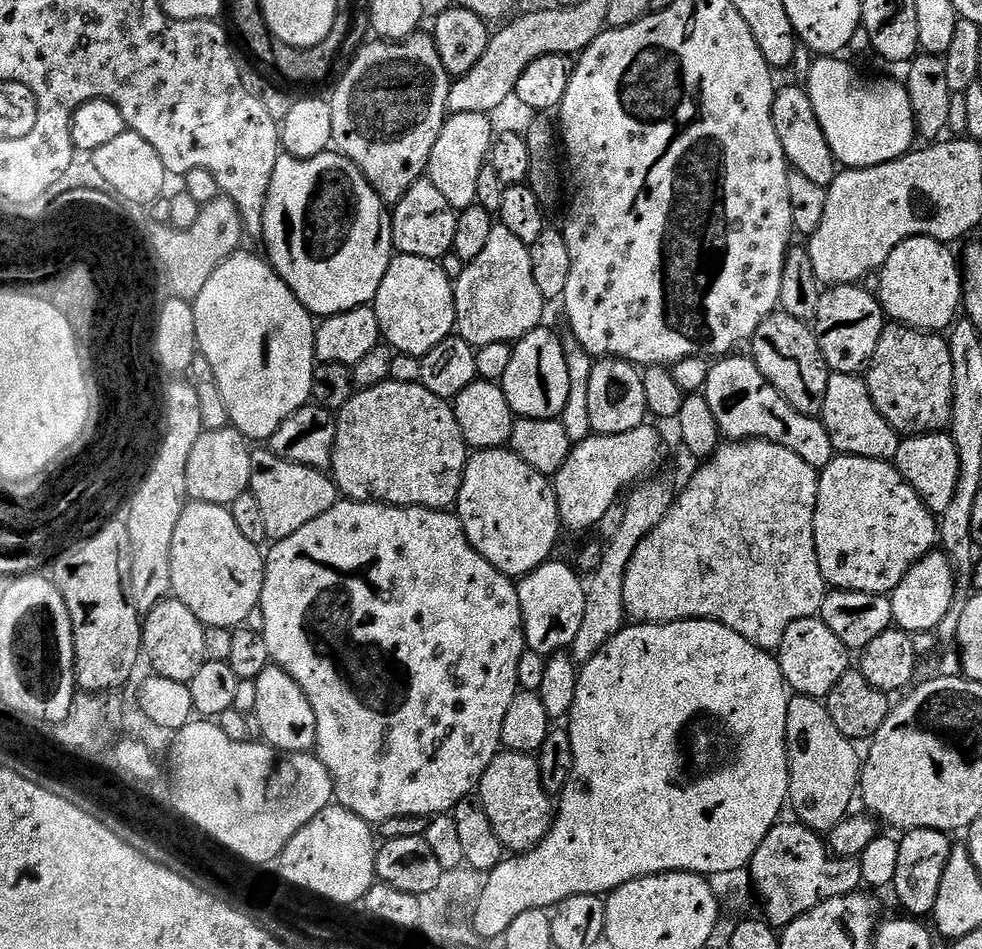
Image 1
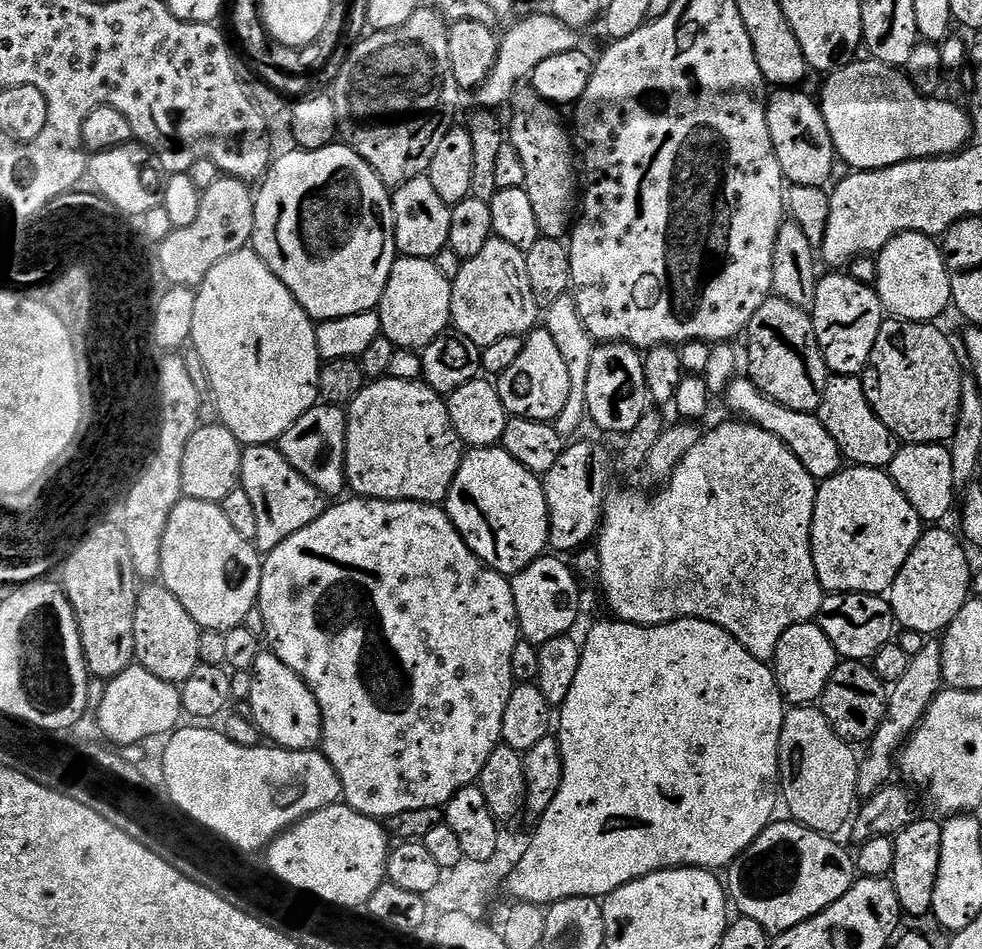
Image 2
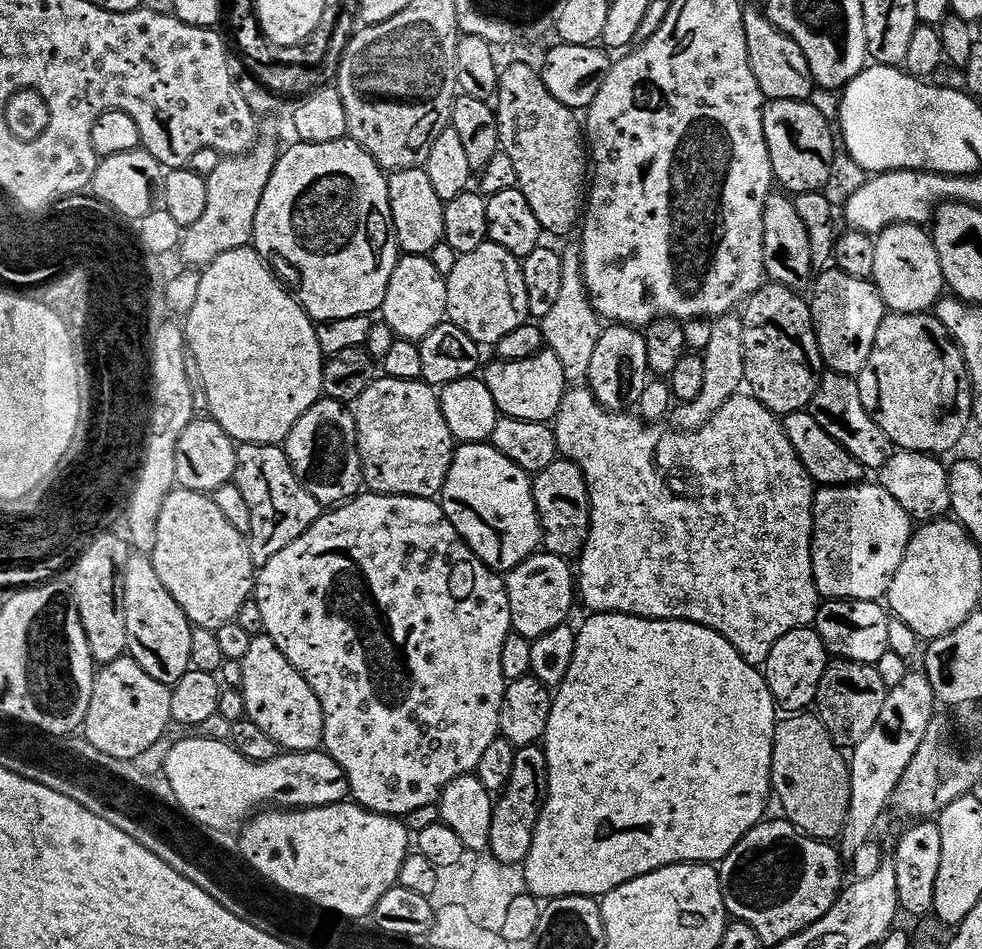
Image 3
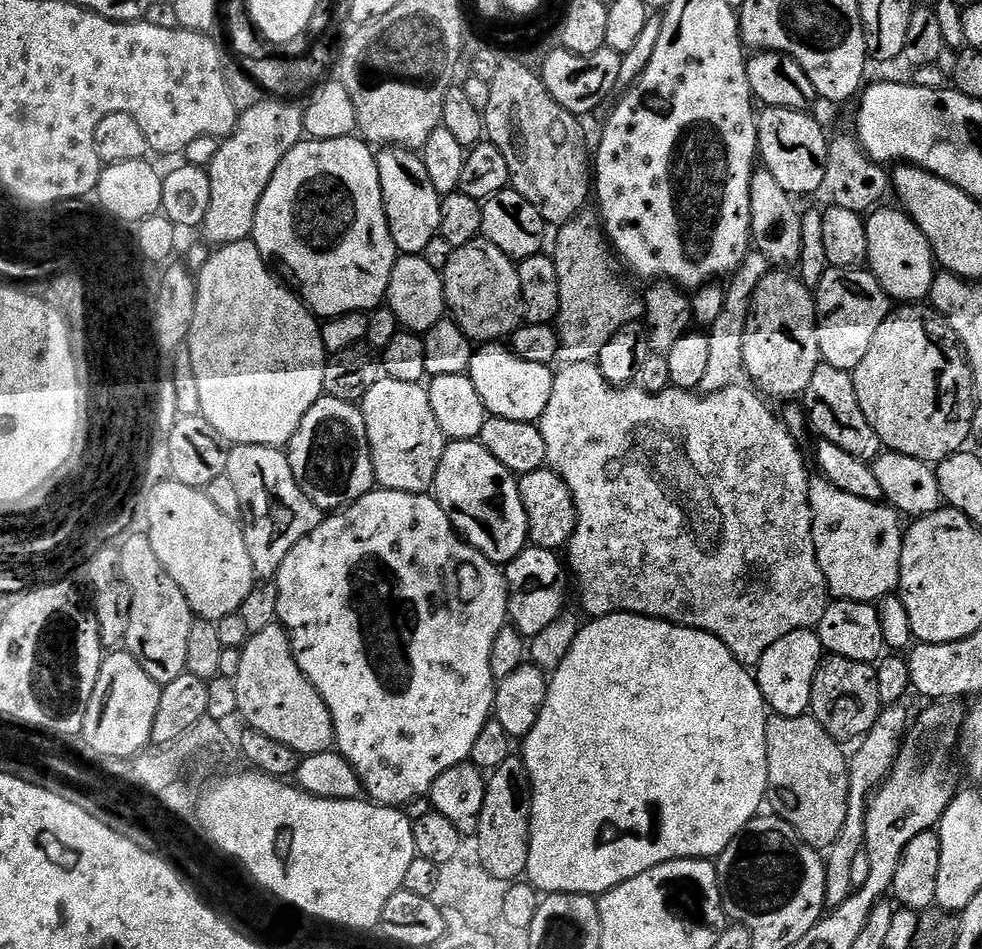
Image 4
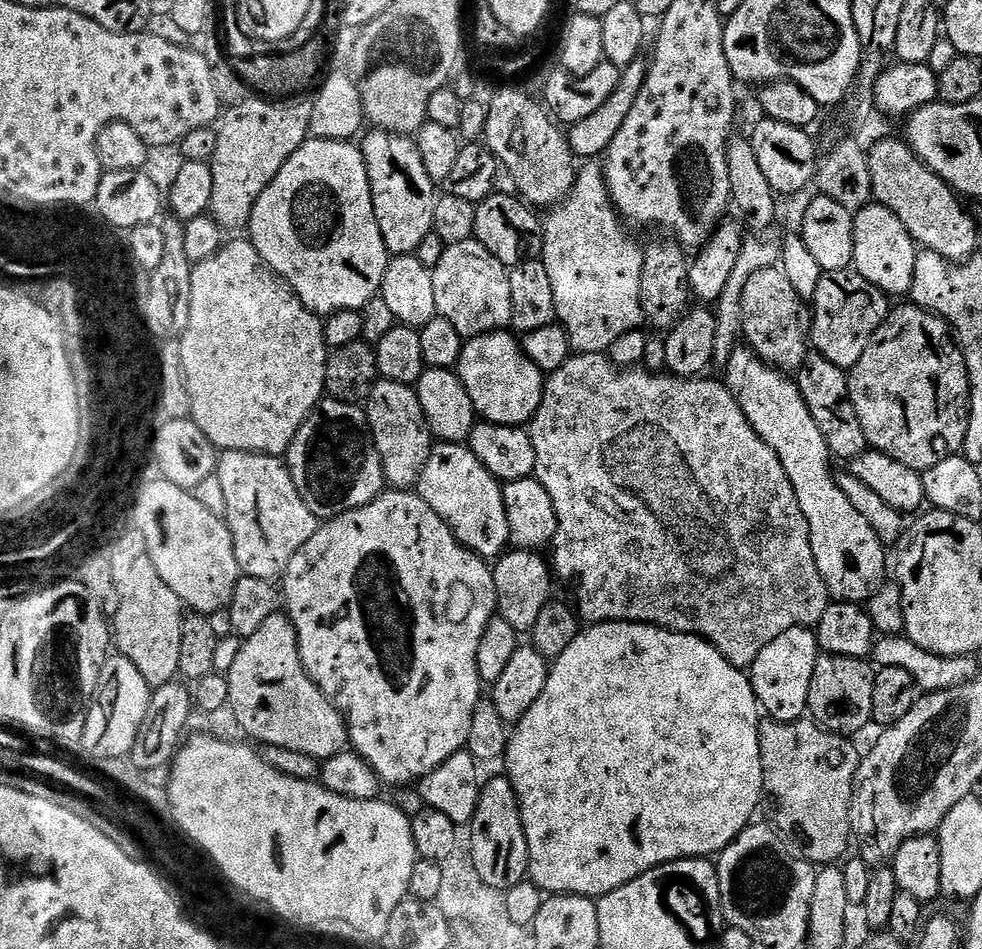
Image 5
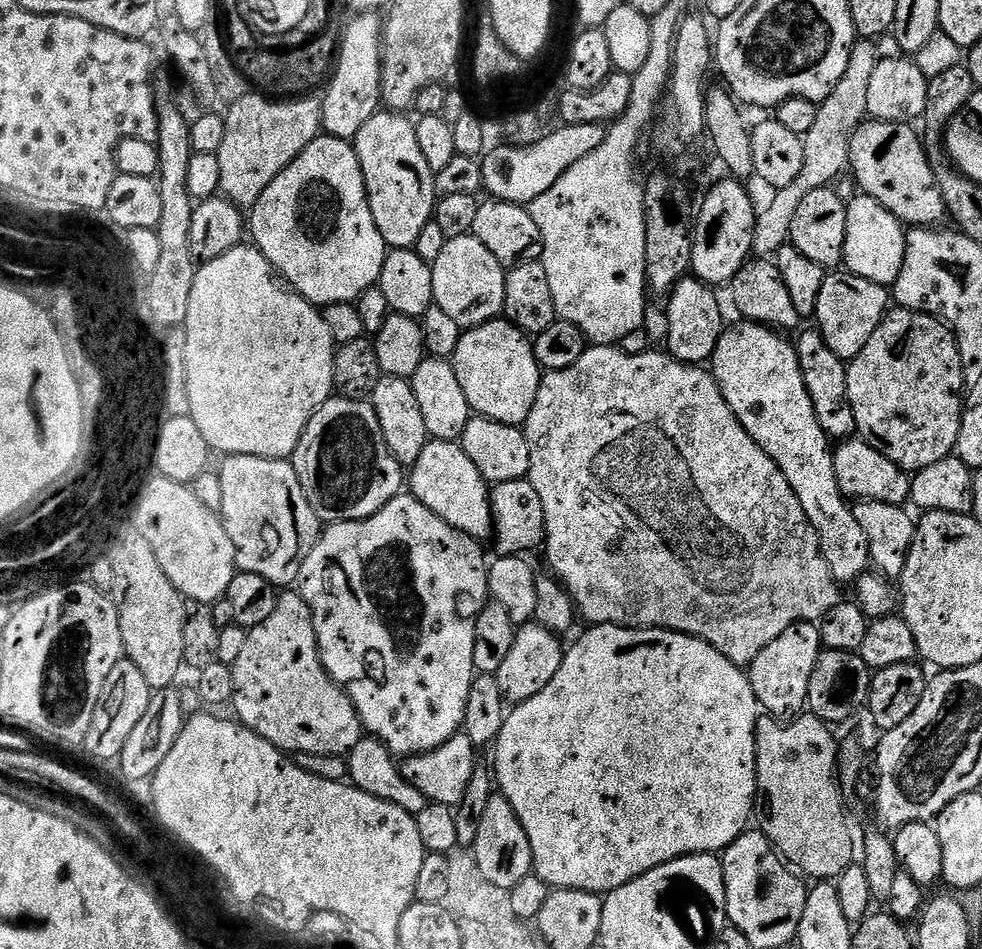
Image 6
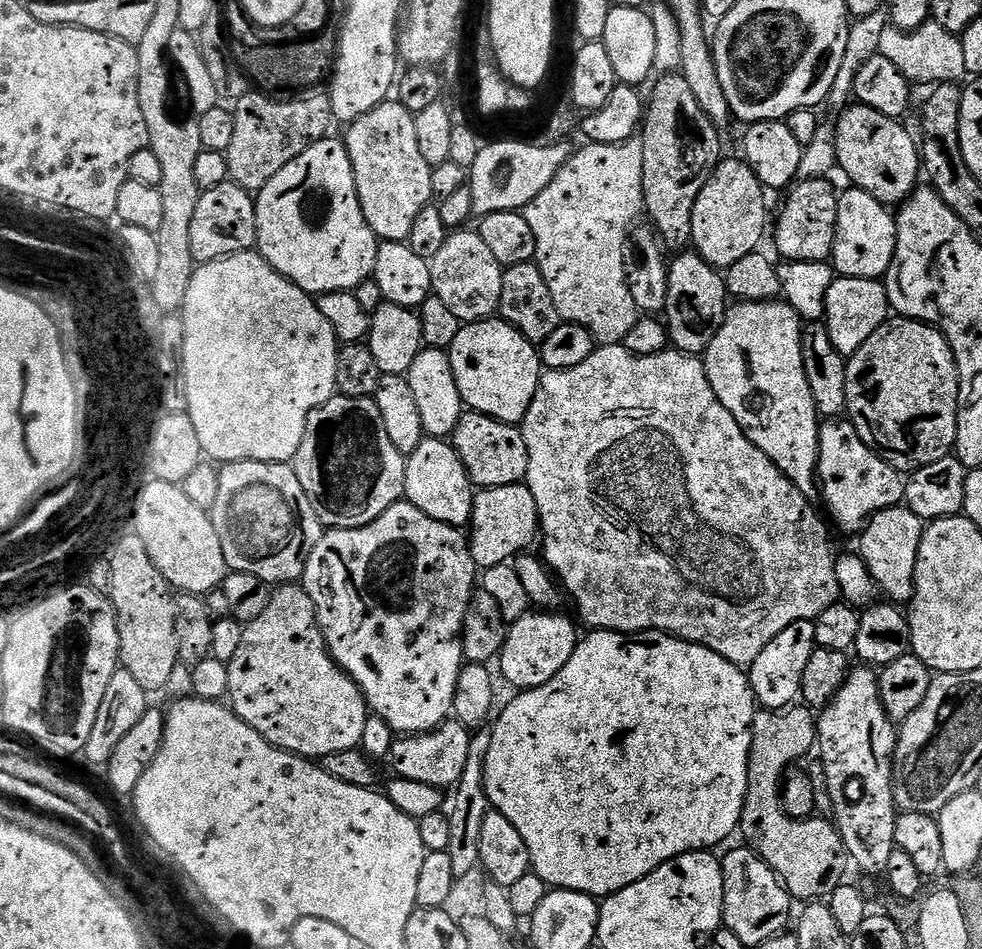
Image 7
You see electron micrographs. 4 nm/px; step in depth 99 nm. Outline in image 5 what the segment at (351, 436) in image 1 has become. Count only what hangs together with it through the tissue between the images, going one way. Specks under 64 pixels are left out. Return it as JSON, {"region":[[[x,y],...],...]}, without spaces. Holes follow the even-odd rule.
{"region":[[[381,378],[368,395],[366,411],[378,454],[382,458],[385,481],[396,490],[415,489],[434,447],[432,427],[428,425],[428,418],[415,387]]]}

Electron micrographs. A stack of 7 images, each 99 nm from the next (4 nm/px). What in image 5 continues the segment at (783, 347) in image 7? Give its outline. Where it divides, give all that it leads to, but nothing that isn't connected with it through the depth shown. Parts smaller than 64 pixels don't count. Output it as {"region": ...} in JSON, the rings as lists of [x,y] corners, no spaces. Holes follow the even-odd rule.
{"region":[[[737,346],[733,350],[726,371],[728,387],[736,395],[758,435],[780,455],[782,466],[798,494],[798,504],[802,506],[810,526],[810,546],[831,599],[850,604],[867,602],[886,580],[886,544],[874,526],[870,526],[870,522],[854,508],[854,502],[846,498],[839,479],[835,475],[832,477],[833,454],[802,398],[799,383],[791,375],[761,360],[747,346]]]}

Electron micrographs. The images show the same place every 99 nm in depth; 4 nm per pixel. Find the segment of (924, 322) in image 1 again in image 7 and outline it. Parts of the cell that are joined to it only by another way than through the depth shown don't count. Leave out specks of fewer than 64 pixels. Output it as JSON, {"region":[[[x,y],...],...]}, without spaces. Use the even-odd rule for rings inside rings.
{"region":[[[852,186],[849,189],[849,192],[839,193],[838,222],[830,263],[840,276],[880,280],[888,275],[888,267],[894,258],[895,215],[861,188]]]}

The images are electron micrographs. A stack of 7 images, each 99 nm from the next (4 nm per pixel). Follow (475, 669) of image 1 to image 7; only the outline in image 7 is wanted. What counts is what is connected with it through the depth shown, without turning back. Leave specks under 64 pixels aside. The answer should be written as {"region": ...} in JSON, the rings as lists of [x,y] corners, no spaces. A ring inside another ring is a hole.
{"region":[[[401,502],[392,504],[374,522],[361,528],[333,528],[325,531],[324,536],[314,546],[310,558],[304,567],[302,586],[310,594],[316,611],[316,621],[322,630],[328,653],[336,660],[336,665],[359,686],[360,692],[368,703],[371,715],[382,718],[396,734],[415,734],[429,732],[452,716],[454,690],[458,686],[458,674],[464,667],[464,619],[466,606],[470,606],[470,598],[478,588],[478,569],[468,549],[468,537],[463,531],[446,522],[438,522],[430,518],[430,514],[422,514],[418,506]]]}

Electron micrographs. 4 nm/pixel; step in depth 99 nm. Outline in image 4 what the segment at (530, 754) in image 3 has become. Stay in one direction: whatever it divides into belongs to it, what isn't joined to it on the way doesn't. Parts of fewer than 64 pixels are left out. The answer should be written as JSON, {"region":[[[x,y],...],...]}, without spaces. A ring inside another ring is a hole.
{"region":[[[513,754],[502,762],[502,766],[491,769],[486,780],[486,798],[482,802],[480,821],[475,838],[481,851],[482,866],[489,874],[501,882],[516,882],[528,870],[528,839],[530,838],[530,822],[532,821],[532,785],[528,783],[528,771],[523,759]]]}

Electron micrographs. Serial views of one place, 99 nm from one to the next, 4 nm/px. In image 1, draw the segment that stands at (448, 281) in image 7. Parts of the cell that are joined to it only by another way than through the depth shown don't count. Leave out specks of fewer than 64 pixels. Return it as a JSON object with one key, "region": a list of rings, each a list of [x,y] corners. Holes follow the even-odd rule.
{"region":[[[497,223],[482,254],[465,263],[462,278],[454,281],[456,330],[466,343],[479,350],[491,344],[512,344],[535,328],[541,327],[546,301],[538,282],[534,282],[534,266],[530,264],[531,247],[517,238],[506,226]]]}

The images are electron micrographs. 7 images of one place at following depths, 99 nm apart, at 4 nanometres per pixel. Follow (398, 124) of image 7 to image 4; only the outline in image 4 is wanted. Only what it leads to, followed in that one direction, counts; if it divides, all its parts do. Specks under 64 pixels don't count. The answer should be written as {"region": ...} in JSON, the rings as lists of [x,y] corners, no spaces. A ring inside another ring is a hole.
{"region":[[[384,146],[376,152],[378,178],[382,186],[382,198],[390,234],[396,243],[397,253],[405,256],[419,256],[426,250],[430,238],[440,230],[441,199],[430,174],[426,174],[423,159],[415,151],[406,148]]]}

